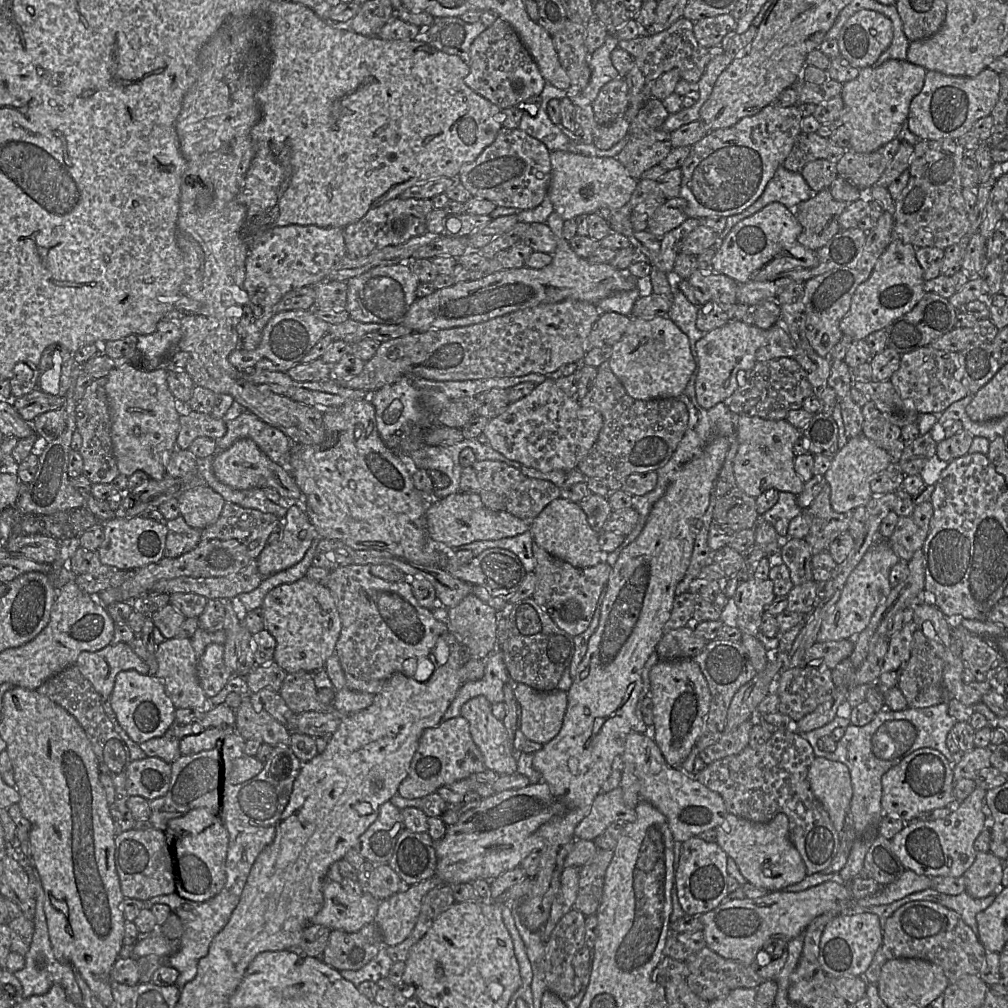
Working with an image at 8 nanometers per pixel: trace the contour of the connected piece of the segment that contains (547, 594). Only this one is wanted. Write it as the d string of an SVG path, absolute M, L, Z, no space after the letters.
M534 541L532 553L536 560L534 573L537 577L532 598L549 615L552 621L570 636L575 637L583 633L591 623L597 601L608 582L612 567L606 561L592 567L574 567L552 556Z

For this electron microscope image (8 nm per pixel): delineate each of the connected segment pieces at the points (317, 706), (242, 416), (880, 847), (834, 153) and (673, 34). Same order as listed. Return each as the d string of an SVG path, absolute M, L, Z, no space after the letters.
M306 671L287 673L280 689L280 695L288 707L299 714L306 711L332 712L333 705L319 701L314 675Z
M236 409L226 418L226 426L225 435L216 441L218 451L227 450L237 440L248 438L273 462L287 466L292 442L281 430L243 409Z
M878 835L864 859L863 872L881 885L897 881L906 868L893 850L892 840Z
M801 132L783 161L782 165L789 171L801 172L802 168L816 159L826 159L837 163L846 149L834 144L829 138L820 136L817 132Z
M681 17L662 32L656 34L641 33L631 40L620 39L618 40L618 48L630 53L647 82L655 81L671 69L677 69L681 79L690 83L698 83L713 56L713 52L698 43L693 32L693 26L693 21Z

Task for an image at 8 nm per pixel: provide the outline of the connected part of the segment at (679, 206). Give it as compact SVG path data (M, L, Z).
M679 196L668 199L654 212L647 231L661 241L665 234L679 227L688 218L685 214L686 206L686 200Z

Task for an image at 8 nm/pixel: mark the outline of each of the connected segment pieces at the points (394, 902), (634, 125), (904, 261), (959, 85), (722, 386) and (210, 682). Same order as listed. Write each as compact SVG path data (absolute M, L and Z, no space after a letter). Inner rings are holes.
M433 876L405 887L381 901L374 923L381 930L384 947L398 945L409 937L417 922L424 897L430 890L441 886L440 880Z
M649 97L629 124L628 142L616 158L623 164L632 178L641 179L644 172L659 165L673 149L670 140L671 133L662 130L662 125L668 115L669 112L662 100Z
M893 238L876 261L869 278L856 288L850 308L840 322L842 334L853 340L861 340L872 332L885 329L923 298L924 283L923 269L916 259L916 247Z
M988 67L975 77L945 75L927 70L921 91L910 103L908 128L919 139L957 139L971 130L977 120L991 114L999 93L999 74Z
M743 321L727 322L713 329L697 341L696 349L699 359L699 372L696 378L695 393L698 404L710 409L720 402L727 401L739 387L737 373L739 370L750 371L756 360L756 351L765 343L766 330Z
M209 644L198 660L197 671L208 698L216 696L233 676L224 661L224 644Z

